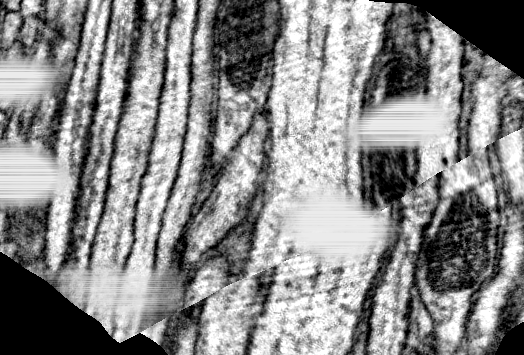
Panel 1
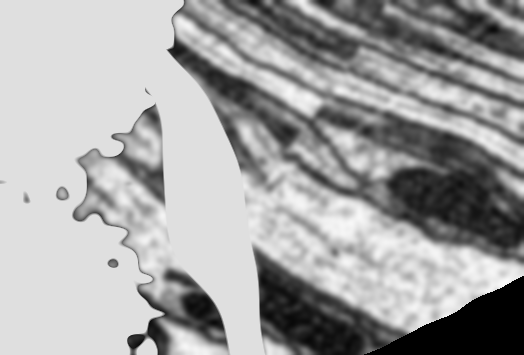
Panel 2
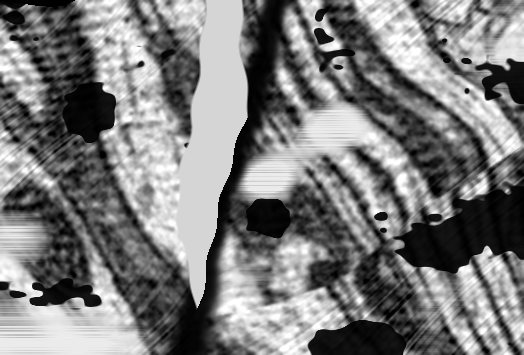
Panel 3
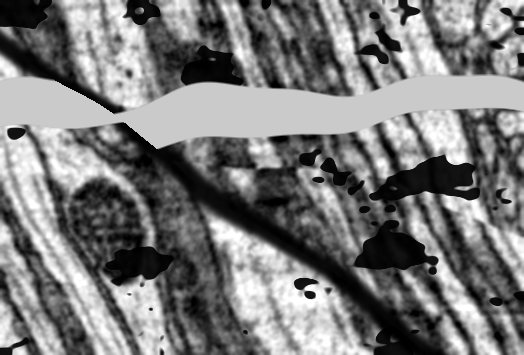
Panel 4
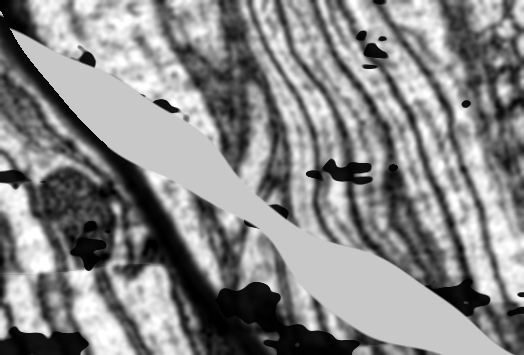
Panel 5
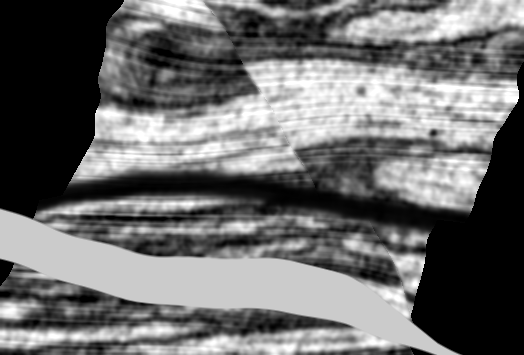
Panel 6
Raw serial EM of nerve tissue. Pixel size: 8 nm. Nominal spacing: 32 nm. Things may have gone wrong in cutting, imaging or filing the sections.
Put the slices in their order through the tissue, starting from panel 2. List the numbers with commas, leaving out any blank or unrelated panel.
2, 1, 5, 6, 4, 3

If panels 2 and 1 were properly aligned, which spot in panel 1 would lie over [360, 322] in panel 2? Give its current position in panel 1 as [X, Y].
[382, 63]

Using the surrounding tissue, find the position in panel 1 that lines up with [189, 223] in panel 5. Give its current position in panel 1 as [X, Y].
[283, 175]

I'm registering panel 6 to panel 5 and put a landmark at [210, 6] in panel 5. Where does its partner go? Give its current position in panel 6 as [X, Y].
[414, 192]

